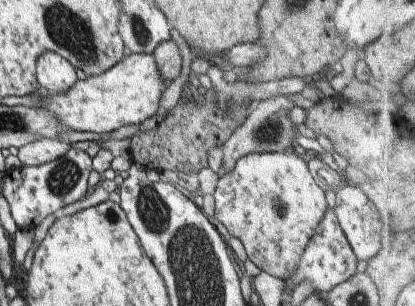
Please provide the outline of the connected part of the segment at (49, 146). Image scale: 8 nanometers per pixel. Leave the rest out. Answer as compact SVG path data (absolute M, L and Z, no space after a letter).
M41 139L22 146L18 158L22 166L36 167L61 158L70 148L70 144L59 139Z

